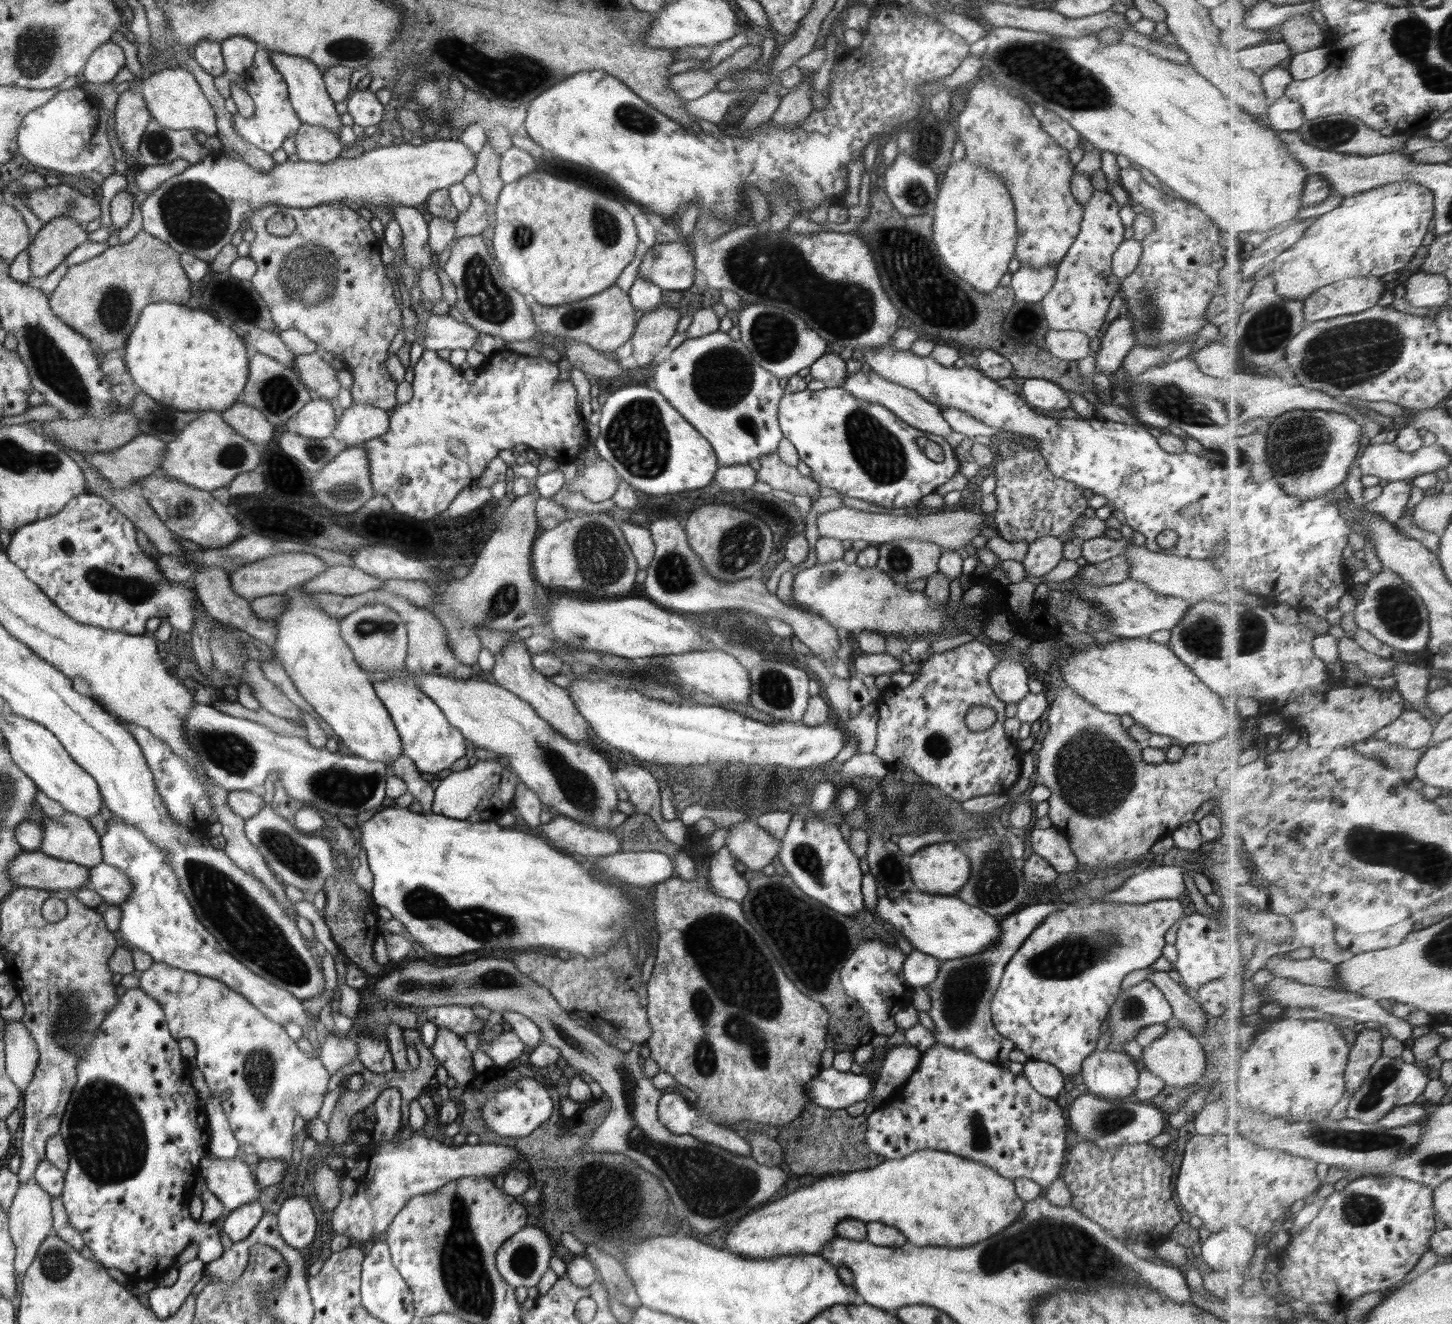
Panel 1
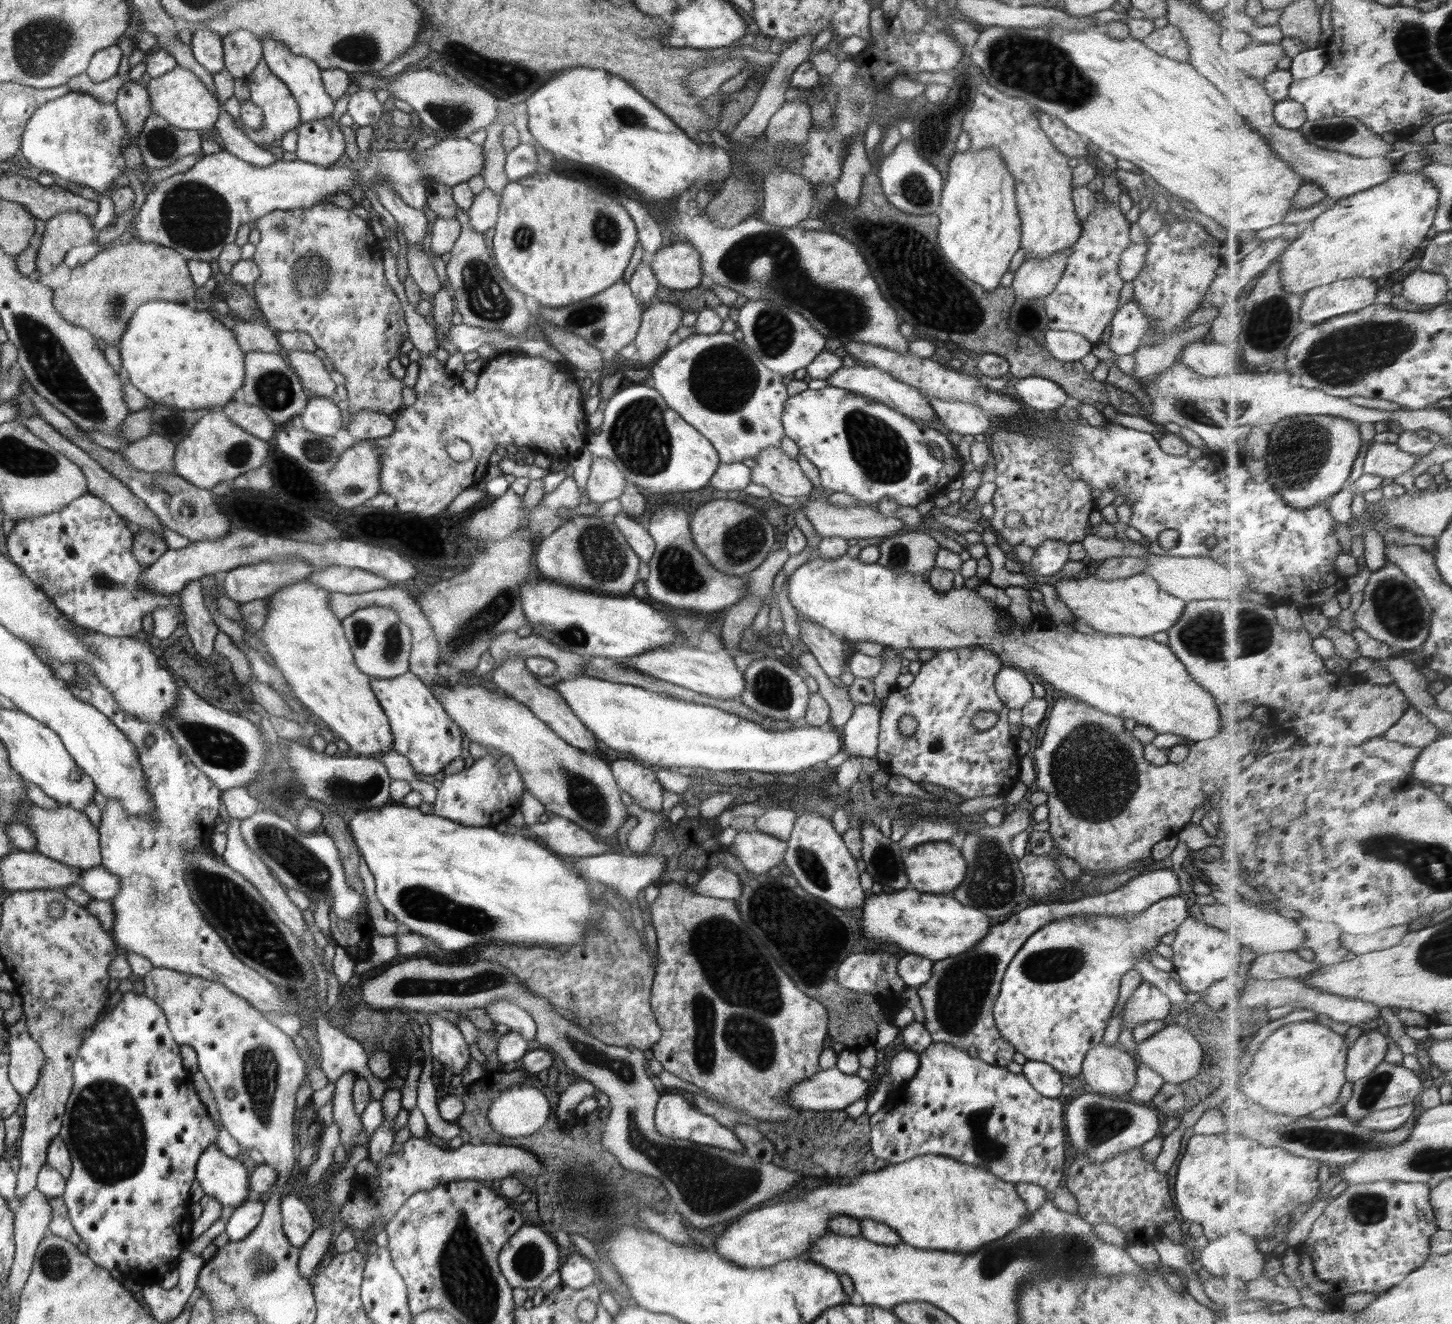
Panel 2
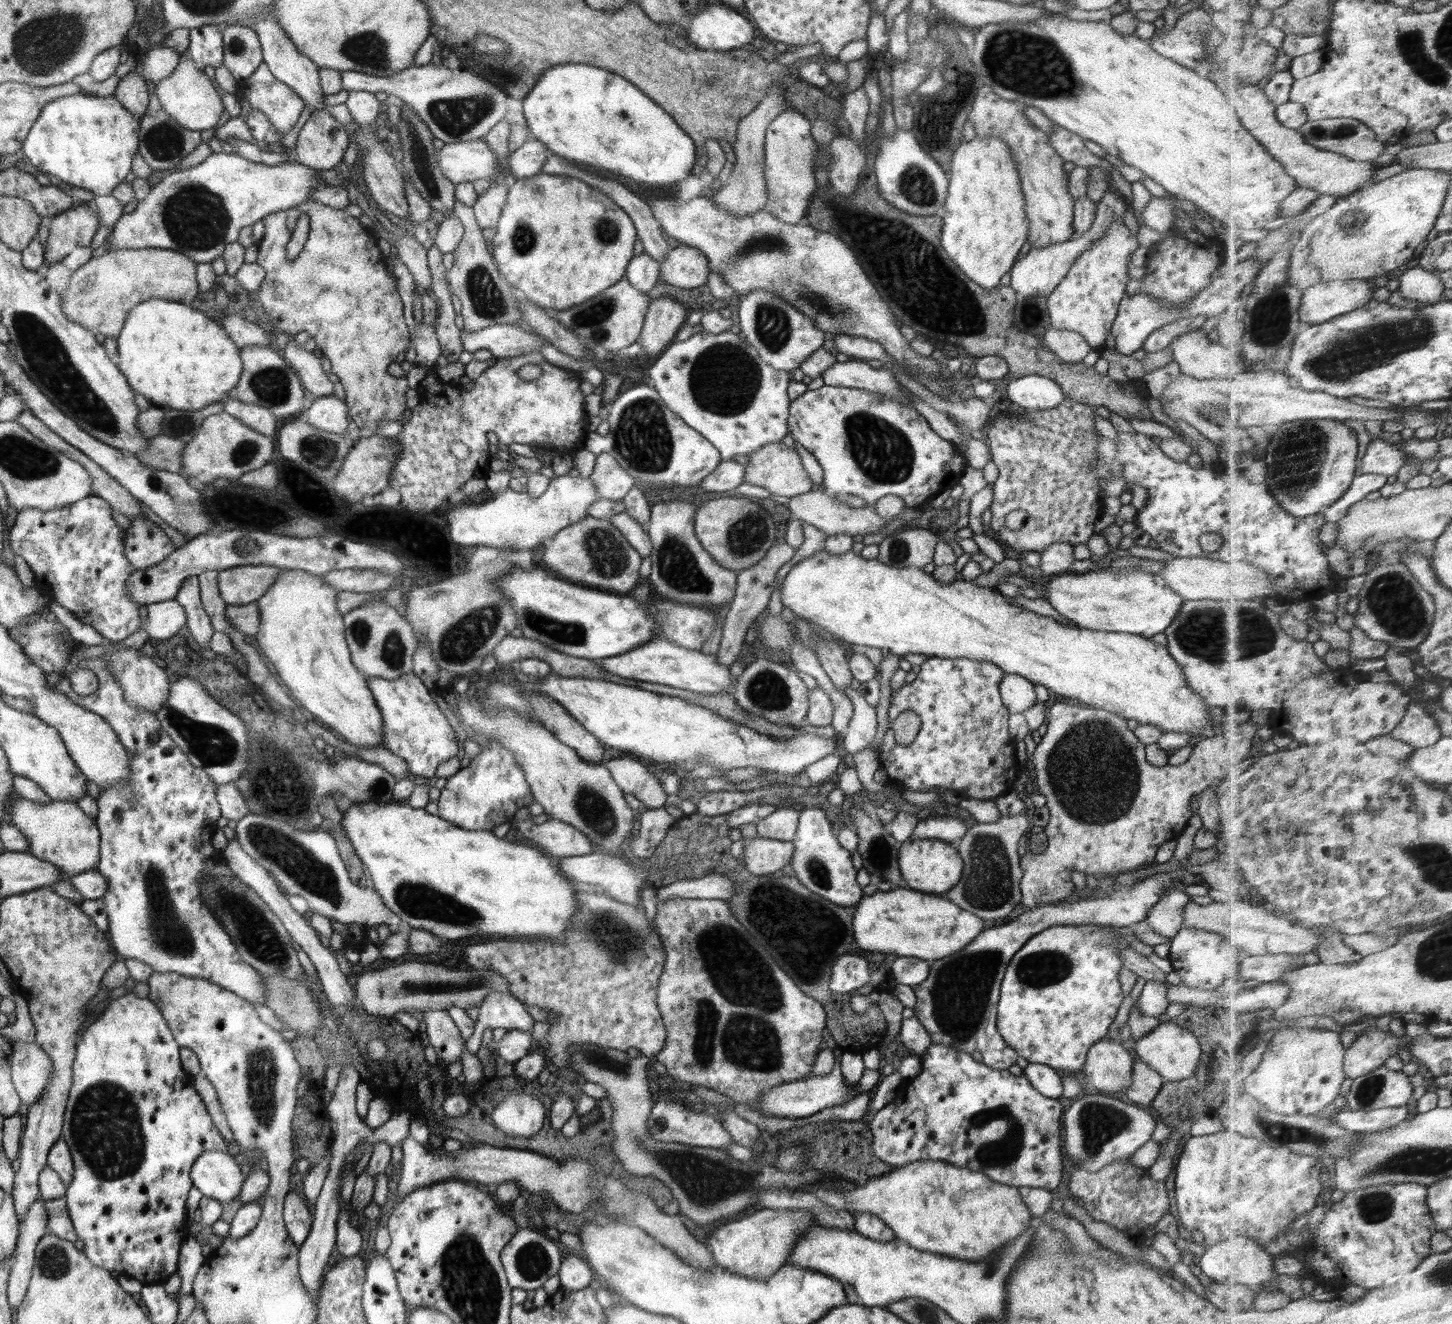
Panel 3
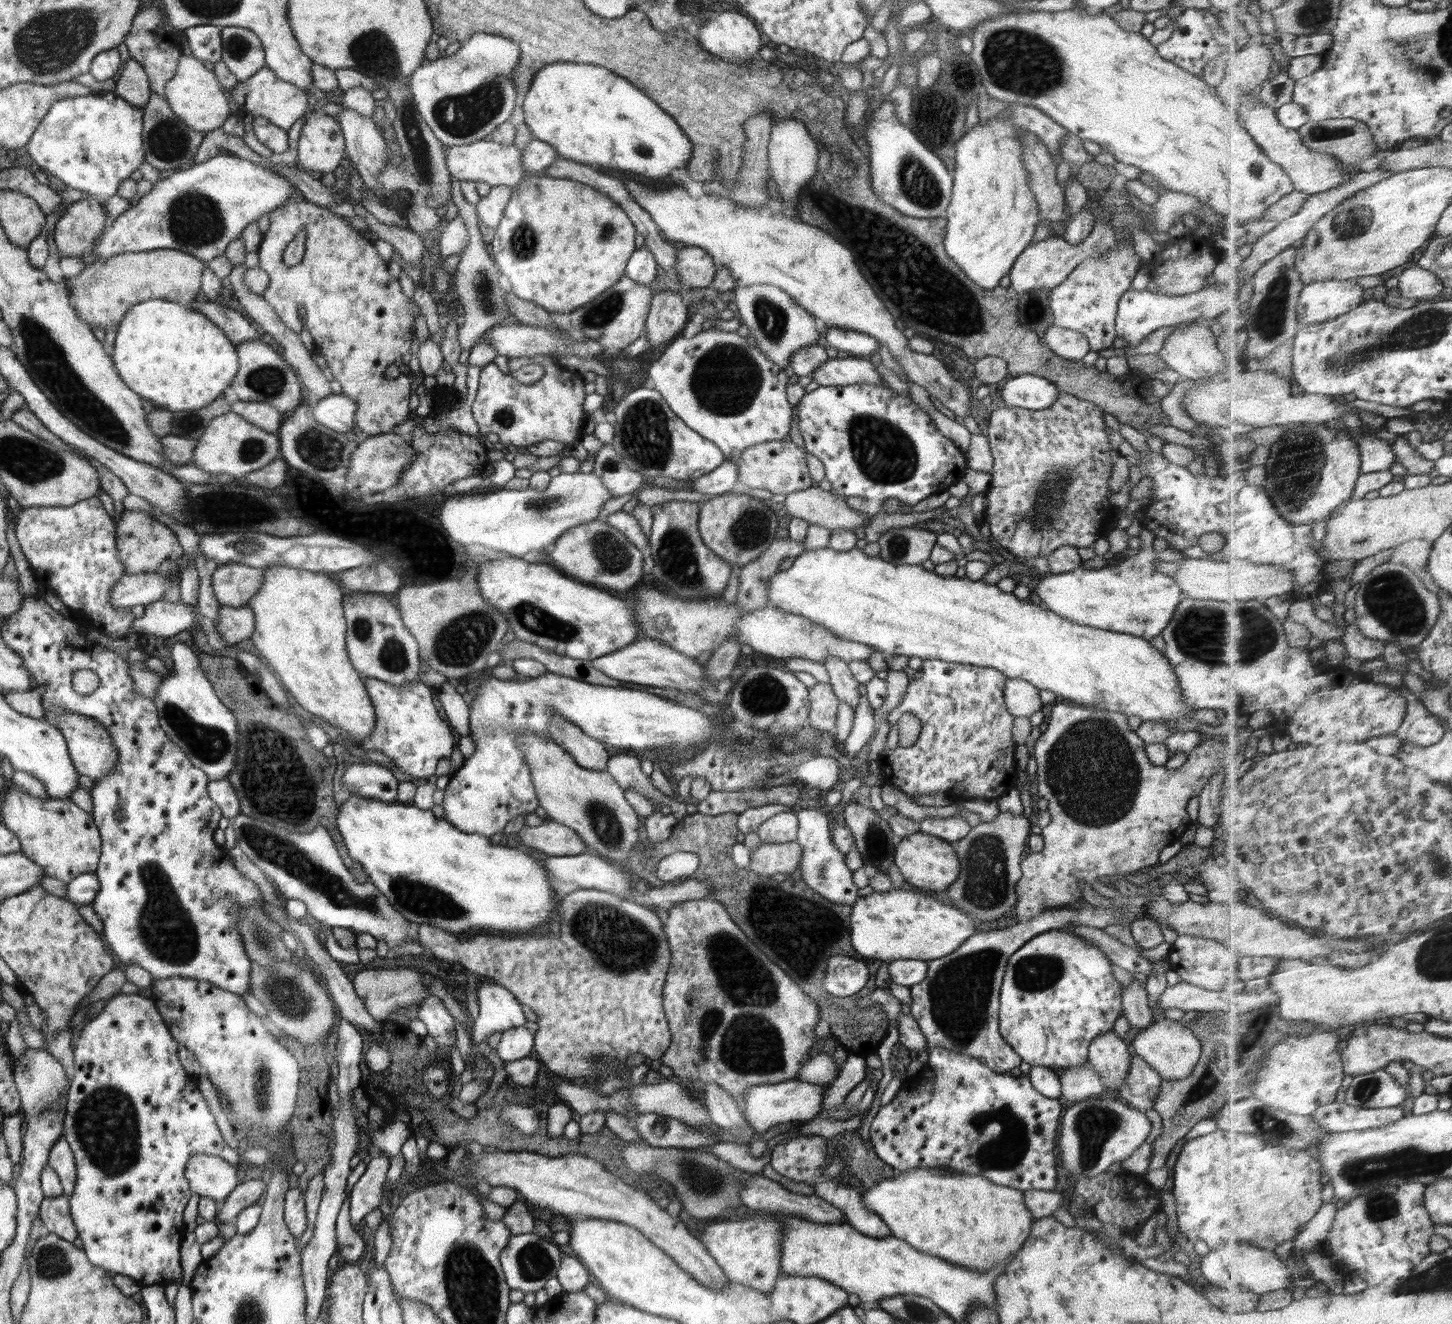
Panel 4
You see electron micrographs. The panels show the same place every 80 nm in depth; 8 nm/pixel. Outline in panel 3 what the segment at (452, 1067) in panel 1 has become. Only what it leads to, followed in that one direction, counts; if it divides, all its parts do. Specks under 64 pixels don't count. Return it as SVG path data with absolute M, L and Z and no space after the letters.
M427 1010L423 1012L425 1044L434 1048L437 1058L446 1064L461 1060L465 1040L447 1010Z

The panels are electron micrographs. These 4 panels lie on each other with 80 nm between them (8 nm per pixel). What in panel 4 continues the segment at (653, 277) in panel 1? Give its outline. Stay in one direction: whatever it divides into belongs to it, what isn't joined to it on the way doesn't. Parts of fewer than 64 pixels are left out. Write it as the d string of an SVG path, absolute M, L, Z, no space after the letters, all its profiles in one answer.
M689 246L677 251L675 271L679 284L692 288L706 288L712 284L716 262L701 247Z

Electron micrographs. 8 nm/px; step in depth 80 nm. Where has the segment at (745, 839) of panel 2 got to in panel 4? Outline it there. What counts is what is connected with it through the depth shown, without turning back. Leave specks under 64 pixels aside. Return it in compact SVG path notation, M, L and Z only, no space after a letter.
M795 841L786 843L760 844L752 849L749 869L761 876L786 874L788 878L800 865L802 848Z

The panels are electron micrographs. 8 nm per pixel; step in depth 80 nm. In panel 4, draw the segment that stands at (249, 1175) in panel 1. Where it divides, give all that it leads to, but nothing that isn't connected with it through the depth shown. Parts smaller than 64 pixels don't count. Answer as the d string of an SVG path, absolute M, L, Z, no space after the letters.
M197 1154L186 1163L185 1177L193 1193L221 1203L240 1182L236 1171L219 1156Z

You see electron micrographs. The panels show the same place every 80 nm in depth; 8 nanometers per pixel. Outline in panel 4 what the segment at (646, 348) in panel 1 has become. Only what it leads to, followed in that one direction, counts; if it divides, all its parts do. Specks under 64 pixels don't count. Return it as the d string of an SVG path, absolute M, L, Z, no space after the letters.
M665 290L652 297L646 320L648 347L657 348L679 336L689 322L687 305L674 291Z

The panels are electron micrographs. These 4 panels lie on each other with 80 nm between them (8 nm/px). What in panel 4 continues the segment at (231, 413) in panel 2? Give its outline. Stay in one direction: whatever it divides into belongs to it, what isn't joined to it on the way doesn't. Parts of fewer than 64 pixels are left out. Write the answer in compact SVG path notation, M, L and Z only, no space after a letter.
M231 399L231 411L262 430L278 436L283 415L274 406L264 402L248 402Z

